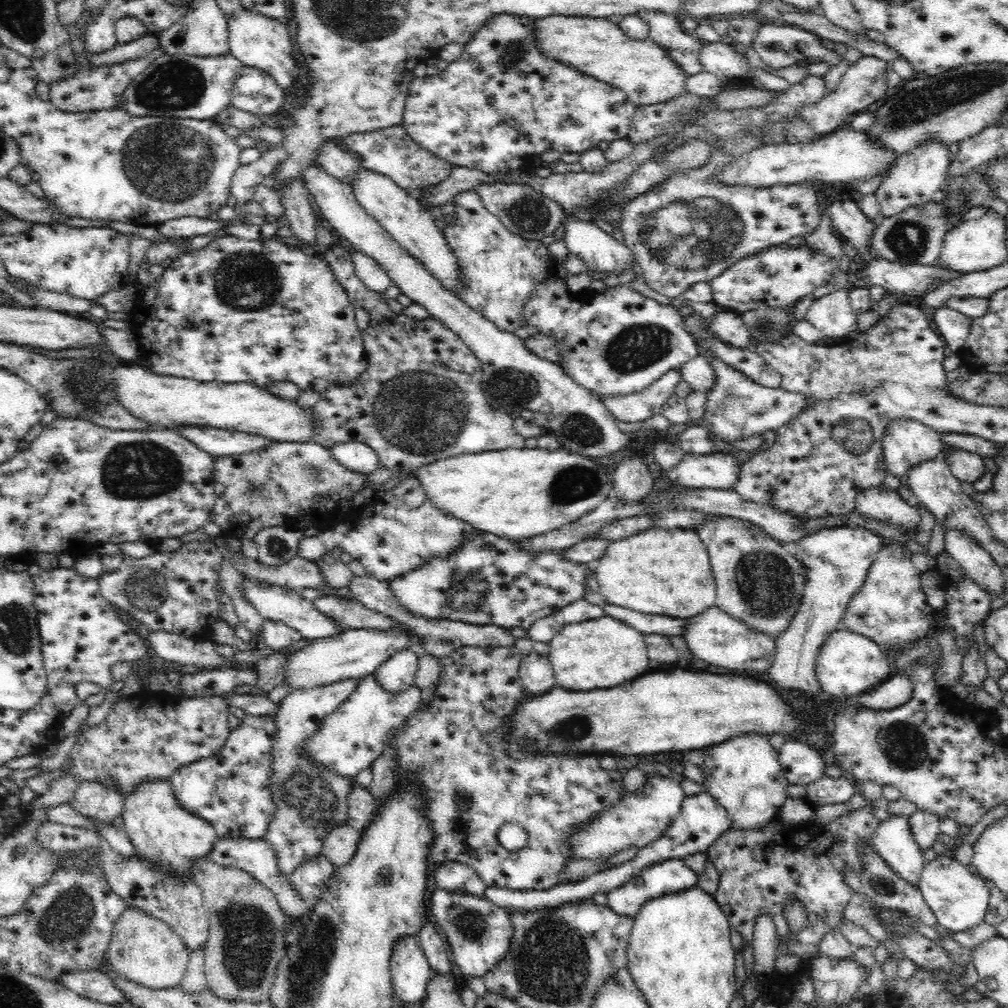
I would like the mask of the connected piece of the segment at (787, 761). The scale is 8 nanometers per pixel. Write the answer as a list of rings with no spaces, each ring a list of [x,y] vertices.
[[[799,740],[785,742],[779,761],[791,785],[809,785],[826,775],[827,765],[820,752]]]

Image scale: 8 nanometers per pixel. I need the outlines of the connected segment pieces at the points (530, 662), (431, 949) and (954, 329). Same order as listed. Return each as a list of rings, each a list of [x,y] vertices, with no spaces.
[[[532,651],[524,656],[519,666],[519,677],[528,695],[542,695],[556,686],[554,673],[548,655],[540,655]]]
[[[426,921],[417,938],[419,948],[423,950],[423,954],[427,959],[428,965],[436,976],[451,976],[454,977],[456,972],[452,967],[442,938],[440,938],[438,928]]]
[[[940,307],[934,312],[938,333],[945,342],[948,353],[958,352],[966,342],[971,329],[971,318],[950,308]]]

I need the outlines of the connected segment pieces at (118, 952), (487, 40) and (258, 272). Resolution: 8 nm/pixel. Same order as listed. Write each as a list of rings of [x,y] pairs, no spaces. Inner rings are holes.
[[[126,908],[120,915],[114,923],[108,948],[112,971],[155,991],[175,988],[182,981],[189,954],[182,937],[167,922],[138,908]]]
[[[503,13],[493,15],[485,24],[482,24],[476,33],[466,44],[462,55],[442,71],[434,71],[425,77],[413,77],[408,86],[408,96],[402,110],[401,124],[405,132],[412,137],[420,146],[429,150],[432,154],[444,159],[450,164],[457,164],[466,168],[474,168],[482,172],[506,172],[512,168],[525,170],[532,163],[535,155],[541,155],[546,150],[558,150],[558,152],[582,153],[596,147],[598,142],[616,141],[625,139],[630,121],[633,120],[636,105],[619,88],[606,82],[602,82],[593,76],[584,74],[576,68],[568,67],[554,59],[548,59],[540,53],[536,42],[536,20],[528,16],[512,15]]]
[[[216,237],[208,245],[196,253],[184,253],[175,258],[172,266],[165,271],[165,275],[157,280],[154,287],[140,285],[137,308],[130,313],[130,320],[140,339],[140,346],[145,359],[151,362],[152,370],[160,376],[184,377],[200,382],[218,383],[250,383],[266,387],[270,382],[289,380],[303,390],[328,390],[334,384],[348,384],[356,380],[366,370],[366,357],[362,347],[361,333],[356,329],[354,307],[350,305],[344,289],[334,279],[332,270],[326,265],[321,256],[314,257],[302,248],[280,243],[275,238],[268,240],[244,240],[240,237]]]

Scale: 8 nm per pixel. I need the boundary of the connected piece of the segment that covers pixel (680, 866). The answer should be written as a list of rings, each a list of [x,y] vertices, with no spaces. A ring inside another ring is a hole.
[[[683,859],[662,860],[650,864],[643,872],[632,876],[630,880],[626,880],[626,884],[622,884],[622,886],[607,893],[607,905],[617,914],[635,917],[643,904],[649,900],[694,887],[696,876],[697,874],[688,868]]]

